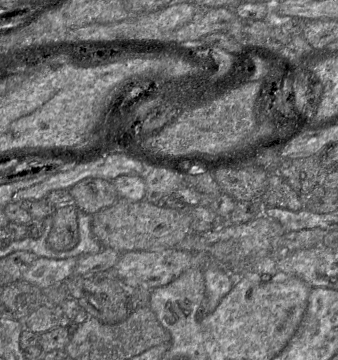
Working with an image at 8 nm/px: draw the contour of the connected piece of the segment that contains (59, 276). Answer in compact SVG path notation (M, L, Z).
M37 257L22 279L39 287L42 290L63 283L74 275L74 269L79 257L51 258Z

